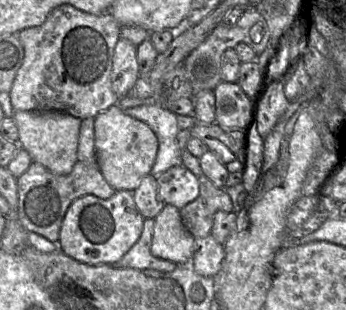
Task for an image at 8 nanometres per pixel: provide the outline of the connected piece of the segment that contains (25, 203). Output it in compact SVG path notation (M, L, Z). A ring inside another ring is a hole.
M88 117L81 121L77 160L69 174L54 174L42 164L33 161L29 168L17 177L17 187L16 217L27 231L37 233L53 243L58 243L63 218L75 199L88 194L102 199L113 196L116 190L107 183L97 163L94 118Z

